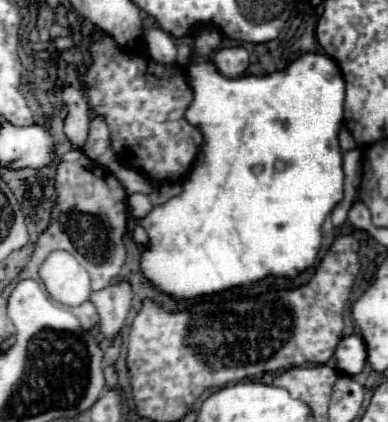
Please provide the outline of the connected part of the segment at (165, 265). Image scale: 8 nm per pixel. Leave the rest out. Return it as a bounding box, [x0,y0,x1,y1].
[140,25,344,299]

